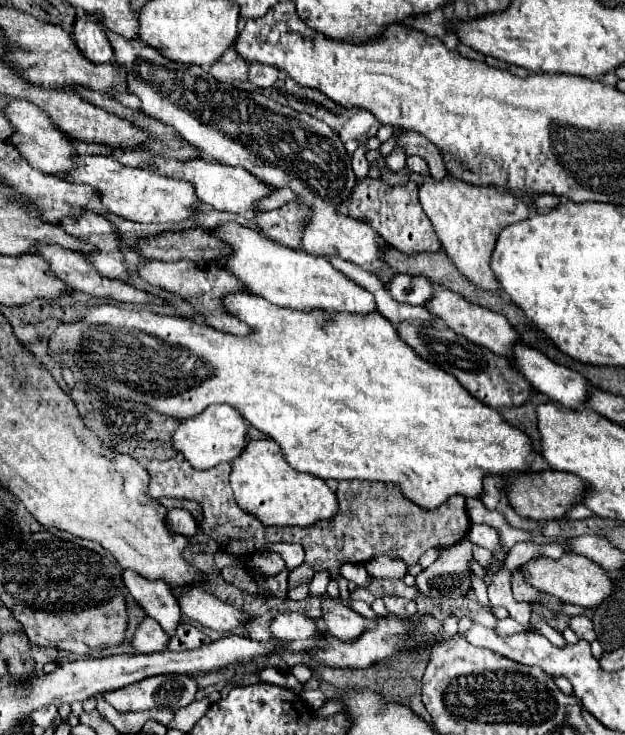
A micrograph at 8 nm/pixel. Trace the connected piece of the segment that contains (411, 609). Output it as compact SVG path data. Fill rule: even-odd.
M382 596L386 610L394 616L400 618L410 618L416 614L416 602L408 600L408 598L400 598L400 596Z

